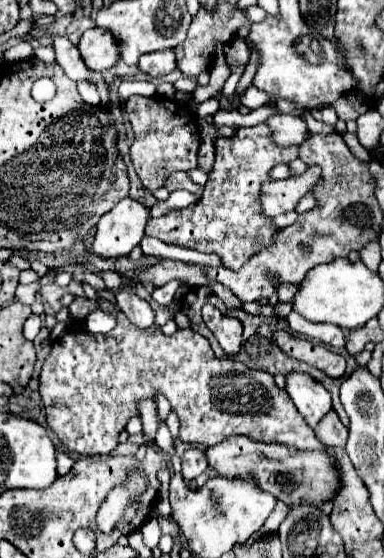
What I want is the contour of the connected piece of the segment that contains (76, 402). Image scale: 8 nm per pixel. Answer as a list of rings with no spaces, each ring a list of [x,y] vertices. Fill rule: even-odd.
[[[74,297],[70,307],[78,307],[78,311],[72,313],[72,321],[78,327],[54,341],[50,355],[42,365],[38,385],[40,385],[40,395],[46,409],[48,425],[58,435],[62,445],[66,445],[72,453],[106,455],[112,449],[116,449],[120,431],[126,429],[126,423],[130,421],[130,417],[140,415],[138,401],[154,399],[156,393],[164,393],[164,397],[172,405],[172,411],[178,415],[180,441],[210,447],[224,441],[230,435],[246,435],[256,441],[282,443],[304,451],[328,451],[328,447],[320,443],[318,437],[314,435],[314,429],[310,429],[304,417],[298,413],[288,393],[274,383],[272,375],[264,371],[248,369],[244,363],[238,363],[234,359],[218,359],[208,339],[202,337],[200,333],[194,333],[190,329],[188,331],[178,329],[174,335],[164,335],[158,325],[152,325],[148,329],[138,329],[126,319],[122,311],[116,309],[114,303],[110,303],[104,297],[98,297],[98,301],[90,301],[86,297]],[[82,301],[84,301],[84,307],[80,309],[78,305]],[[98,309],[116,317],[116,327],[110,333],[104,333],[104,335],[90,333],[82,327],[84,319]]]

